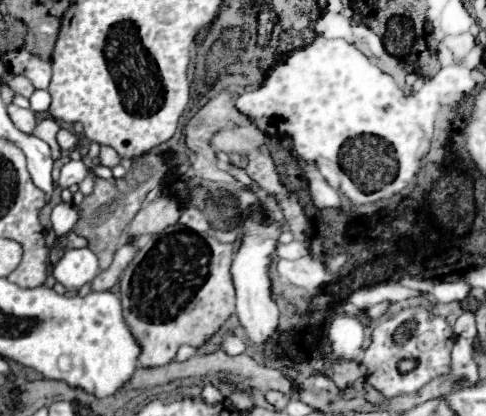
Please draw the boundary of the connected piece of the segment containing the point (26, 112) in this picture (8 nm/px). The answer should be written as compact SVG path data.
M9 104L9 106L7 106L7 112L9 112L9 118L13 120L13 124L15 124L21 132L25 132L25 134L31 134L31 132L33 132L33 128L35 128L35 124L37 124L33 110L29 110L29 108L19 108L19 106L15 106L15 104Z

